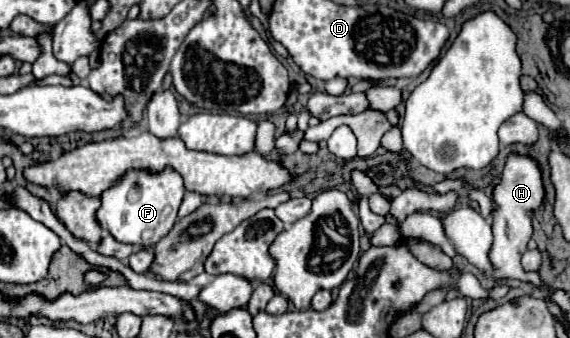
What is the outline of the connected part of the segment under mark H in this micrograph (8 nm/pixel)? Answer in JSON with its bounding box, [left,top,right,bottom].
[489,153,545,287]

